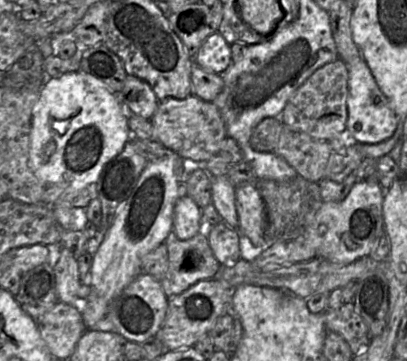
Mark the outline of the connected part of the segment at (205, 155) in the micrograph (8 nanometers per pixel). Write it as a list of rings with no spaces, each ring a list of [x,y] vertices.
[[[194,94],[185,99],[166,98],[159,101],[157,110],[149,120],[153,126],[152,140],[157,141],[170,151],[179,155],[188,166],[203,166],[207,161],[218,155],[221,143],[227,138],[226,128],[218,108]]]

